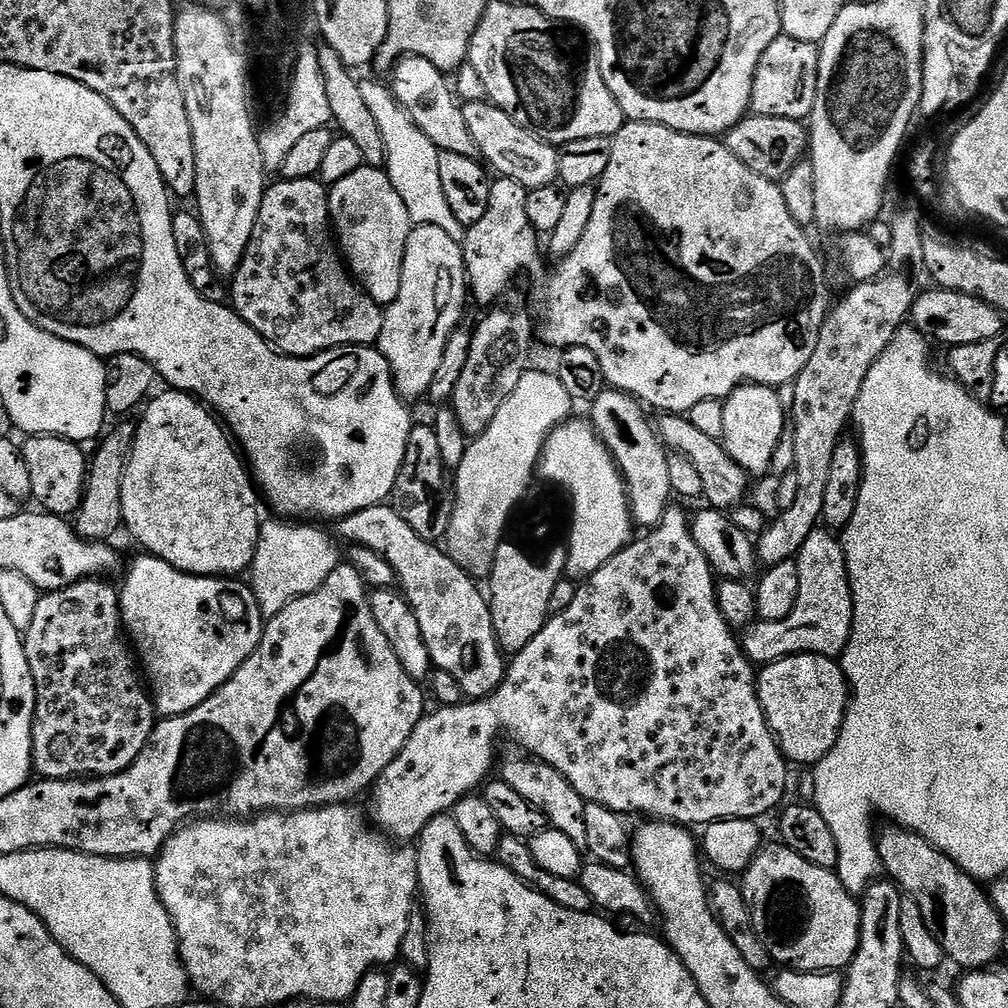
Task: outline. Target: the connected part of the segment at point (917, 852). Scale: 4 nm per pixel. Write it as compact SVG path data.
M888 826L884 833L879 833L876 849L880 855L880 862L885 873L889 872L891 879L898 885L901 893L907 899L918 902L918 910L922 910L922 918L926 918L926 926L938 938L945 957L949 961L961 964L964 970L984 970L995 965L1004 948L1004 928L1006 921L1000 917L998 910L992 904L991 895L984 892L978 881L967 876L946 854L938 851L933 844L926 842L916 832L909 832L907 828Z

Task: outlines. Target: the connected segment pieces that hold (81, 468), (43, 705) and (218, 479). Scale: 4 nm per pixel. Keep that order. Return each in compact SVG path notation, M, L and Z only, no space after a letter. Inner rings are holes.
M28 436L22 444L26 470L30 470L31 499L41 504L45 513L53 516L71 517L80 509L84 500L84 484L88 480L89 457L79 443L62 436Z
M104 578L79 580L77 584L60 588L57 592L43 593L38 610L34 610L34 622L30 622L28 629L22 633L36 691L32 766L37 777L74 780L125 772L136 761L138 754L142 754L152 737L152 729L158 723L154 701L142 683L141 673L122 631L120 593L108 583Z
M164 390L161 396L159 394L153 395L147 401L143 412L144 417L138 420L136 424L136 440L132 444L132 453L128 456L128 465L122 478L122 514L124 515L123 527L126 532L128 528L129 534L144 547L141 549L145 553L157 556L160 560L165 560L170 567L176 568L180 572L186 572L190 576L236 578L241 575L239 572L247 573L251 569L252 559L258 546L262 515L260 516L260 508L256 505L258 492L250 479L249 469L246 467L245 461L238 455L233 441L226 435L221 421L201 401L189 396L187 392L175 390Z

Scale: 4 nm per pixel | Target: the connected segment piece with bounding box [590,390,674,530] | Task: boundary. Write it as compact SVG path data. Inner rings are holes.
M606 390L596 400L591 401L592 416L590 423L595 428L600 441L605 445L609 455L615 461L620 475L624 477L624 487L628 490L628 507L632 510L632 519L644 530L651 530L660 523L664 511L670 506L668 499L673 499L674 493L670 486L670 452L663 440L660 439L657 429L648 421L649 413L645 405L641 404L635 396L629 396L627 392Z

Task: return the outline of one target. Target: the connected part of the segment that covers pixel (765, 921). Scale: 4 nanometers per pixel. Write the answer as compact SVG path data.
M777 846L756 853L742 876L750 918L762 946L777 965L797 972L847 969L860 945L860 905L831 868L814 866L794 850Z

